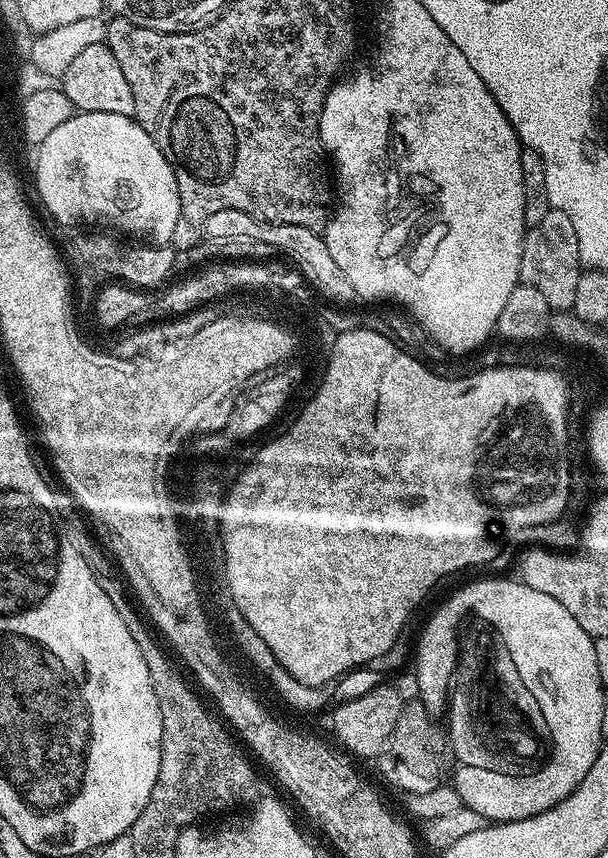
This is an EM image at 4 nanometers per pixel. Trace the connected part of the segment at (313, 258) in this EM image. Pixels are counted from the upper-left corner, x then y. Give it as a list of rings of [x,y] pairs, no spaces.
[[[218,210],[218,212],[220,216],[210,214],[212,224],[206,224],[204,232],[212,232],[212,236],[228,236],[228,232],[232,232],[232,236],[244,236],[244,232],[248,232],[248,236],[256,236],[255,241],[265,240],[270,244],[279,245],[280,248],[285,248],[285,253],[288,255],[296,256],[301,275],[305,279],[314,278],[316,280],[321,297],[341,304],[344,300],[357,296],[354,286],[350,286],[350,278],[342,274],[338,262],[334,262],[334,254],[326,250],[324,237],[317,229],[306,226],[286,226],[285,224],[264,224],[242,210]]]

